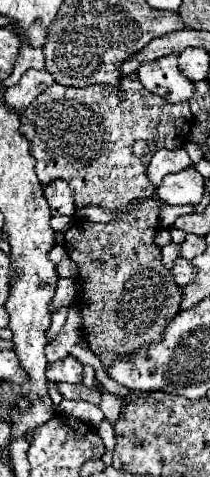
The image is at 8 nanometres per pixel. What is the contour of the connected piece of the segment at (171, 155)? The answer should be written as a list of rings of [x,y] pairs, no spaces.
[[[160,149],[154,153],[148,169],[146,169],[146,175],[150,179],[150,183],[154,187],[158,187],[162,183],[162,179],[170,173],[178,173],[186,167],[190,167],[192,161],[188,157],[188,153],[184,149]]]

